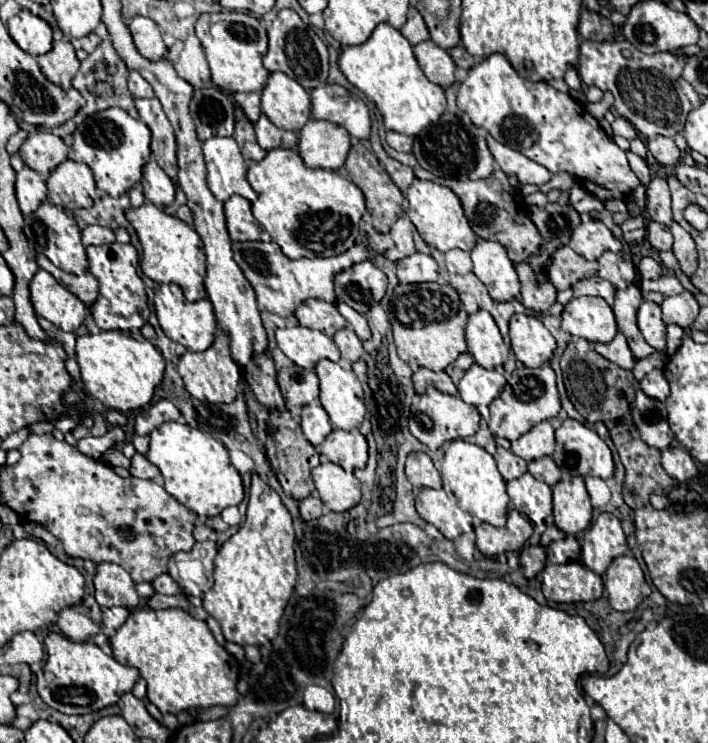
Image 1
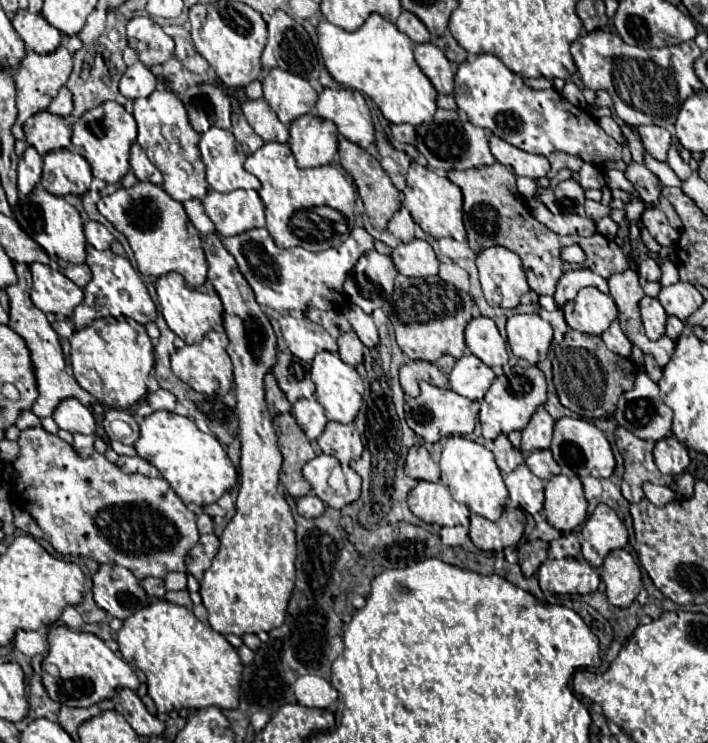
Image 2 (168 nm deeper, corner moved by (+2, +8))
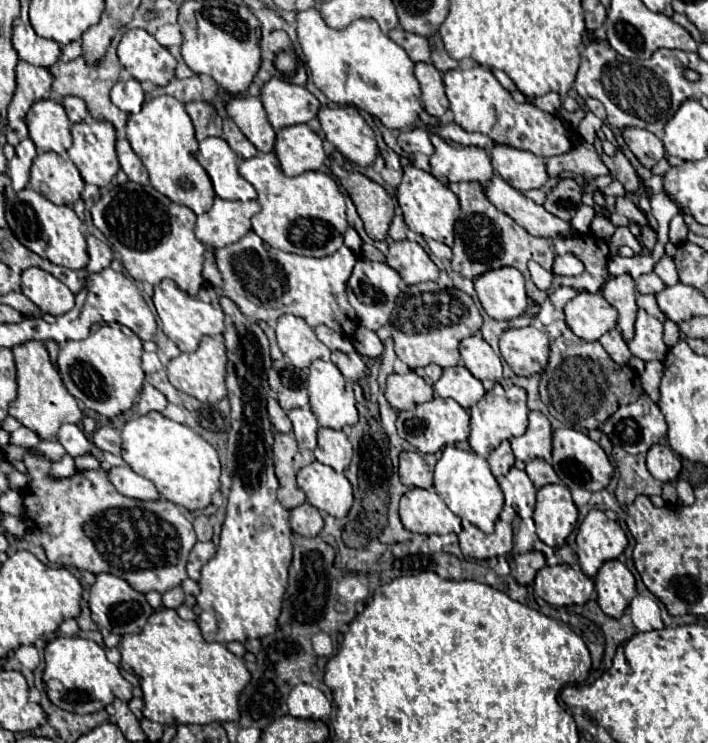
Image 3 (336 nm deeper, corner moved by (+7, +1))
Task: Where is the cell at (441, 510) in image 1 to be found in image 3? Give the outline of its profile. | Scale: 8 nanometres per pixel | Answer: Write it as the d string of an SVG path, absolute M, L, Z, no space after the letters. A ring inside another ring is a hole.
M412 488L400 500L400 518L406 530L418 534L460 532L460 518L434 490Z

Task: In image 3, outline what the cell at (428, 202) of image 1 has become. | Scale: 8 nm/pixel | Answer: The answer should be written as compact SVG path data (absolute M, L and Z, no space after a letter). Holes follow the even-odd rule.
M412 164L404 166L402 184L398 186L398 204L402 208L404 220L410 230L416 234L422 234L424 238L432 238L438 242L444 242L446 246L454 244L454 222L460 214L460 204L456 194L444 186L440 180L436 180L432 174L414 168Z

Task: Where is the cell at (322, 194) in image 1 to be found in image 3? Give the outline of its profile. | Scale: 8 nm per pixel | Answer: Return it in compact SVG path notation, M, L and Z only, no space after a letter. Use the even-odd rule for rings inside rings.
M256 154L240 164L240 174L256 188L262 210L252 218L252 230L268 242L272 248L324 258L336 252L344 244L344 232L348 228L346 200L336 180L326 172L304 172L288 178L276 154Z

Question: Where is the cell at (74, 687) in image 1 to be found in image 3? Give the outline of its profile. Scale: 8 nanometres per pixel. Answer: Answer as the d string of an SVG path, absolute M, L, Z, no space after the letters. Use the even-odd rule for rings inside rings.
M64 636L54 638L52 642L48 642L44 658L46 658L46 668L43 679L56 678L64 686L64 690L58 694L54 690L46 690L48 698L52 704L56 704L66 712L90 714L106 708L108 704L114 702L114 698L120 698L122 702L128 702L132 698L132 684L120 674L120 668L106 658L104 648L92 640L64 638Z

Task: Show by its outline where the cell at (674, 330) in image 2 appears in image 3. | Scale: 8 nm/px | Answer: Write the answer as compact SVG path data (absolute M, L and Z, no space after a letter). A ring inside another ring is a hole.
M664 320L664 344L668 348L672 348L672 344L676 344L678 340L680 340L678 324L674 324L672 320Z

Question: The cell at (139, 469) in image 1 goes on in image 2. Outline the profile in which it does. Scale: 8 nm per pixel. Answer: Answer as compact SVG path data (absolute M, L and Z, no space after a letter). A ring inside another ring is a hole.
M119 457L115 463L123 473L141 473L145 477L159 477L159 471L141 457Z

